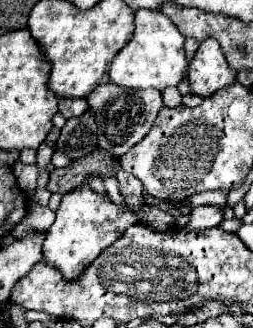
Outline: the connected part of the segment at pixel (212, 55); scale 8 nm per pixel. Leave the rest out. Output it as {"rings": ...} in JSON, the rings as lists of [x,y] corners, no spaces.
{"rings":[[[213,37],[201,41],[191,65],[189,65],[189,87],[193,93],[203,97],[213,95],[217,89],[235,81],[235,71],[229,69],[221,47]]]}

